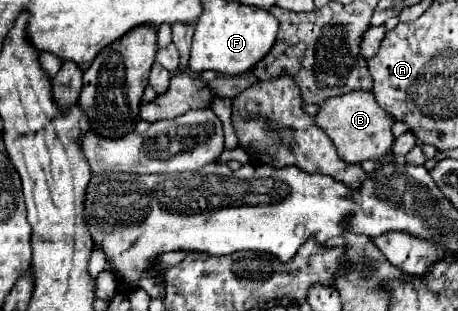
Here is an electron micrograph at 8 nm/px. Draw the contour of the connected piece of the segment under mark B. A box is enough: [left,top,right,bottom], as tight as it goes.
[314,90,394,164]

